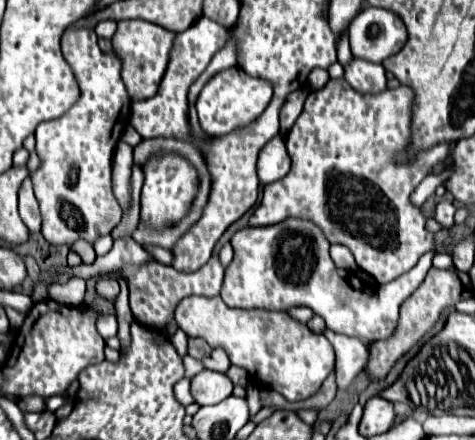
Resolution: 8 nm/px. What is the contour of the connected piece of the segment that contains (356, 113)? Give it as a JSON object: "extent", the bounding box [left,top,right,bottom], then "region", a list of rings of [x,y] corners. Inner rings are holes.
{"extent":[249,80,451,284],"region":[[[329,80],[325,88],[311,92],[285,140],[291,156],[291,170],[283,180],[265,186],[263,200],[251,214],[249,224],[269,226],[287,216],[309,218],[325,230],[331,244],[345,244],[353,252],[359,268],[371,274],[379,284],[409,272],[425,252],[435,252],[435,234],[427,230],[427,218],[421,208],[411,202],[411,194],[433,166],[445,162],[451,152],[447,142],[439,142],[427,150],[413,148],[413,100],[415,92],[409,86],[399,86],[377,96],[365,96],[353,92],[345,80]],[[401,154],[407,154],[407,158],[401,160]]]}

